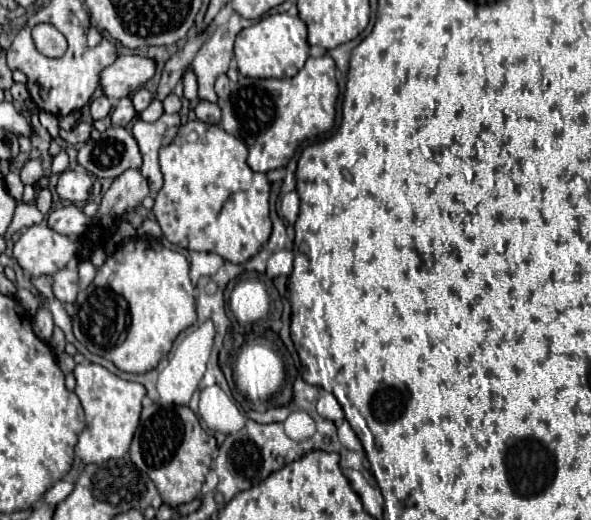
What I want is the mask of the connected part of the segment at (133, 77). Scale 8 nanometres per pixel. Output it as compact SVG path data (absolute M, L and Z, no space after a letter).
M123 55L117 61L103 69L101 73L101 87L111 101L131 95L133 91L141 89L149 79L155 75L155 61L141 55Z

